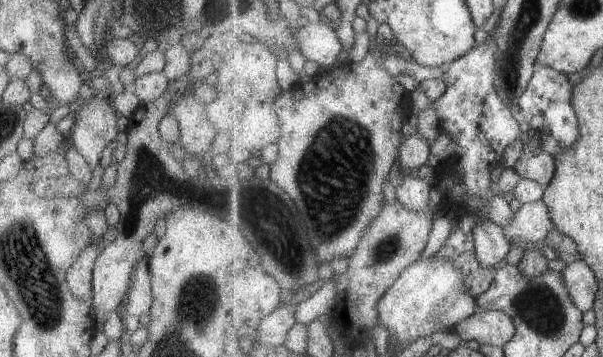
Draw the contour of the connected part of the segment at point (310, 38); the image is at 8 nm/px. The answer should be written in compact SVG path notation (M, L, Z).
M324 18L319 23L309 23L298 30L297 39L301 43L301 52L306 61L312 60L320 66L330 68L338 65L344 44L338 38L335 23Z

